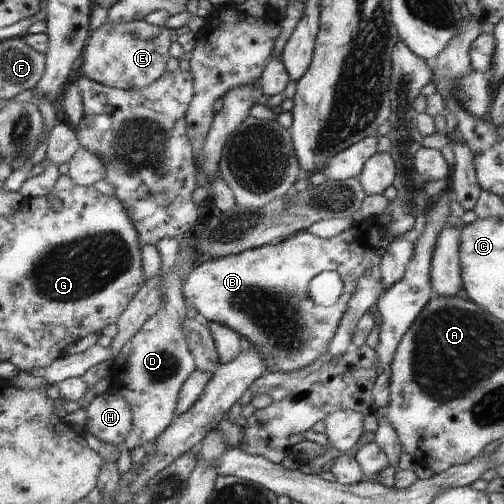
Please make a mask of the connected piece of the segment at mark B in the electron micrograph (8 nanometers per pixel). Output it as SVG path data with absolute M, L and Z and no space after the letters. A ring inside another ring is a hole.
M370 216L361 222L353 221L349 230L333 238L321 238L303 231L276 245L265 245L238 255L198 262L184 282L184 297L199 312L203 321L225 324L239 336L248 339L251 347L255 346L263 354L271 372L293 372L313 366L313 362L330 355L331 341L348 313L349 302L357 292L357 282L363 274L369 274L369 270L378 269L389 252L389 246L395 242L396 237L387 232L391 222L390 219L386 221L386 216ZM324 272L337 272L345 289L341 298L328 307L318 305L310 295L311 281Z

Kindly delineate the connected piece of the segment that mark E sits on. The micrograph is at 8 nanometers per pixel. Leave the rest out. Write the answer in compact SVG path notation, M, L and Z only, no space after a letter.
M145 21L137 22L107 22L103 23L88 39L85 47L80 74L100 82L103 86L125 90L141 90L157 82L167 73L167 60L171 58L172 29L151 25Z

